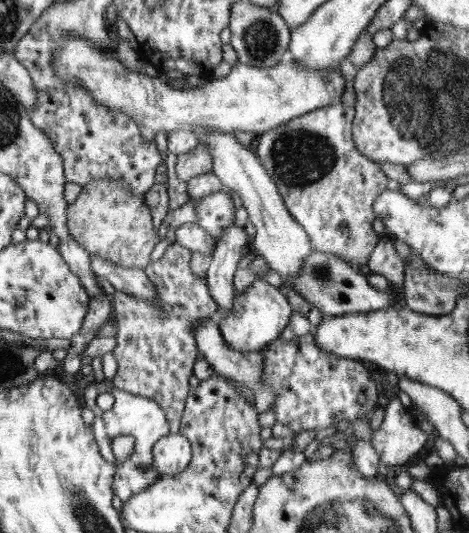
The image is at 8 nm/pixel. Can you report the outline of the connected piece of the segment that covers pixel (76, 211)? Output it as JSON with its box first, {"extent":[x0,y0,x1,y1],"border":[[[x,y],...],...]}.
{"extent":[67,179,159,270],"border":[[[95,179],[82,186],[79,196],[67,206],[67,231],[90,256],[126,268],[145,270],[159,242],[144,195],[135,195],[125,183],[113,179]]]}

